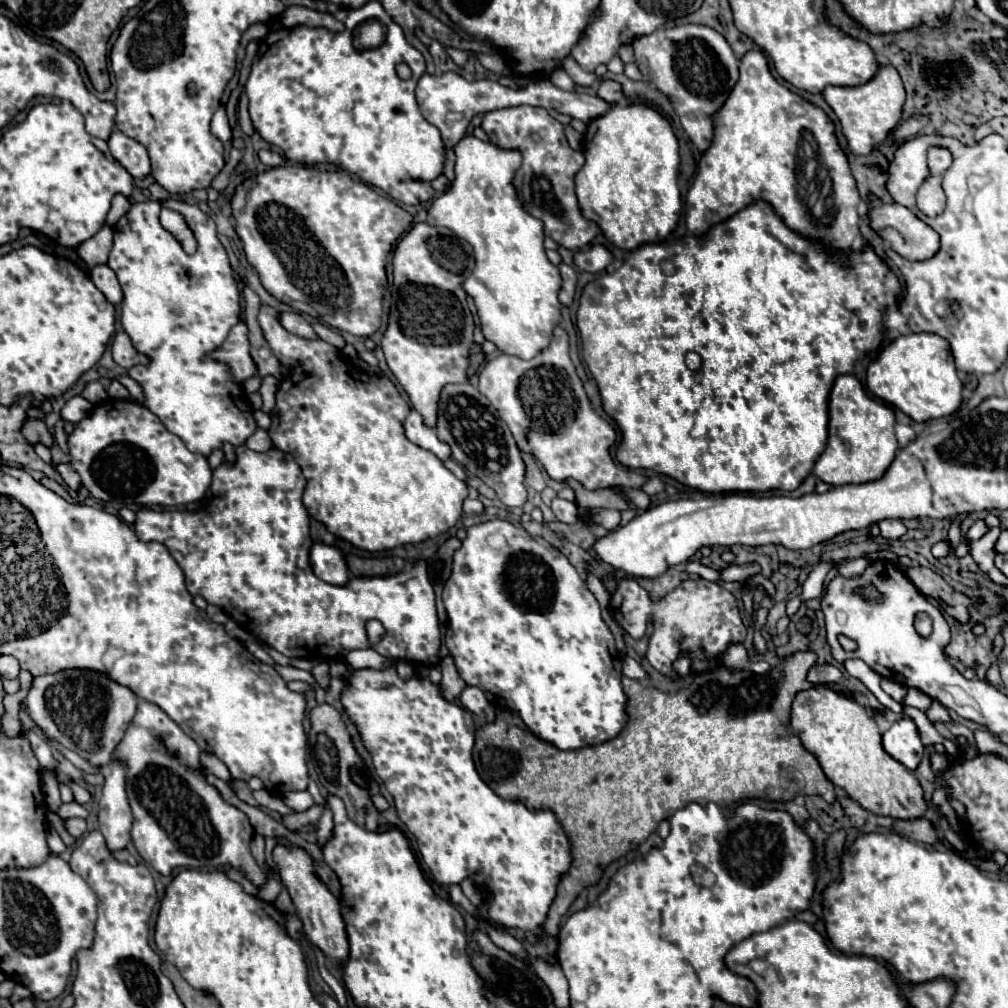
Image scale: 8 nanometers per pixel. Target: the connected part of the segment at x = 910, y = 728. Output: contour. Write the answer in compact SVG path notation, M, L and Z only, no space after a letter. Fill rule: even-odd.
M901 717L883 733L883 747L891 757L901 761L911 771L917 769L925 751L917 725L909 717Z

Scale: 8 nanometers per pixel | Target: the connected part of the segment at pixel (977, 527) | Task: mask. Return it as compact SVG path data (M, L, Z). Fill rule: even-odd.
M977 519L975 523L973 523L973 527L967 531L967 539L979 539L979 537L983 537L985 533L989 531L989 527L987 527L987 523L985 523L985 519Z

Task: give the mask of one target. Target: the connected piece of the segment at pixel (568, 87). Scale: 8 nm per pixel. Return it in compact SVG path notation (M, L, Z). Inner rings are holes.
M562 68L555 69L549 79L556 87L565 91L573 92L576 88L571 77Z

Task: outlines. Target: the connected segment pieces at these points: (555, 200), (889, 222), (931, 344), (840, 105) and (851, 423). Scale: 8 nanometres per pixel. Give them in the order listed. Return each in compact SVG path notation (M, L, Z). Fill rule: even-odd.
M519 105L483 113L481 127L491 143L495 143L501 149L517 149L523 155L523 163L515 173L513 183L521 195L525 211L543 221L545 235L571 251L587 247L599 233L599 227L587 221L579 211L575 197L575 175L583 167L585 157L581 151L569 147L563 135L563 125L541 107ZM531 131L541 137L539 143L535 143L529 137Z
M869 195L867 199L869 199L869 211L867 211L869 227L877 231L879 237L887 241L895 253L899 253L909 261L925 261L939 251L939 235L921 219L917 219L909 209L897 203L885 203L875 195Z
M909 333L909 335L901 335L893 339L891 343L887 343L867 369L867 387L873 395L901 409L905 415L909 415L917 423L939 419L939 417L945 417L957 411L961 405L961 389L963 389L961 379L957 377L957 369L953 363L949 343L935 333Z
M881 65L877 75L869 83L859 85L859 87L829 85L823 91L823 99L835 111L835 115L841 123L849 151L853 155L869 155L897 127L897 123L901 119L901 109L905 103L905 89L903 89L899 73L889 65L887 67Z
M839 375L833 385L831 403L829 403L829 443L827 443L825 451L821 453L821 457L817 459L813 473L821 481L825 481L833 487L851 485L851 483L859 485L859 483L869 483L869 481L881 479L897 453L897 439L895 439L893 427L895 427L895 413L891 407L883 405L881 401L871 399L863 391L863 385L853 375Z

